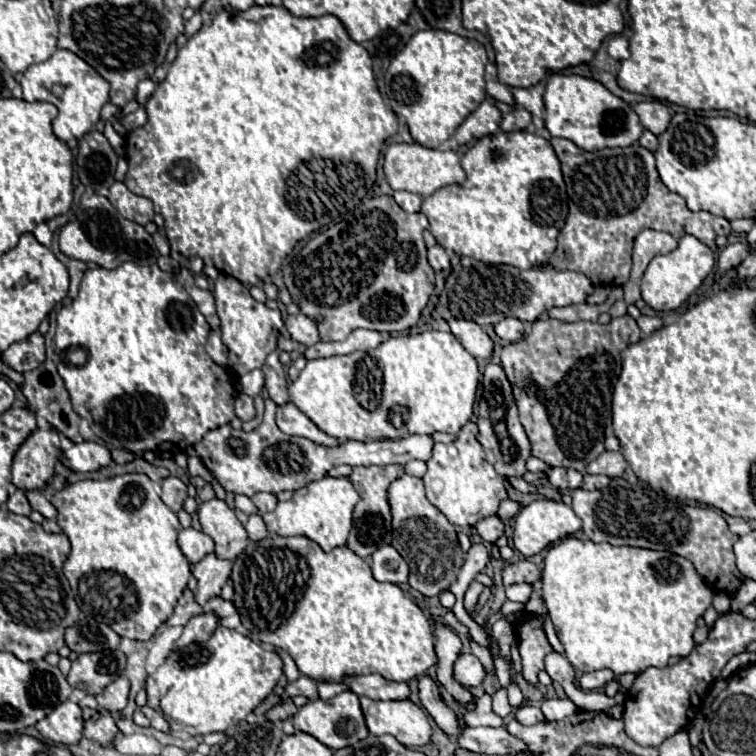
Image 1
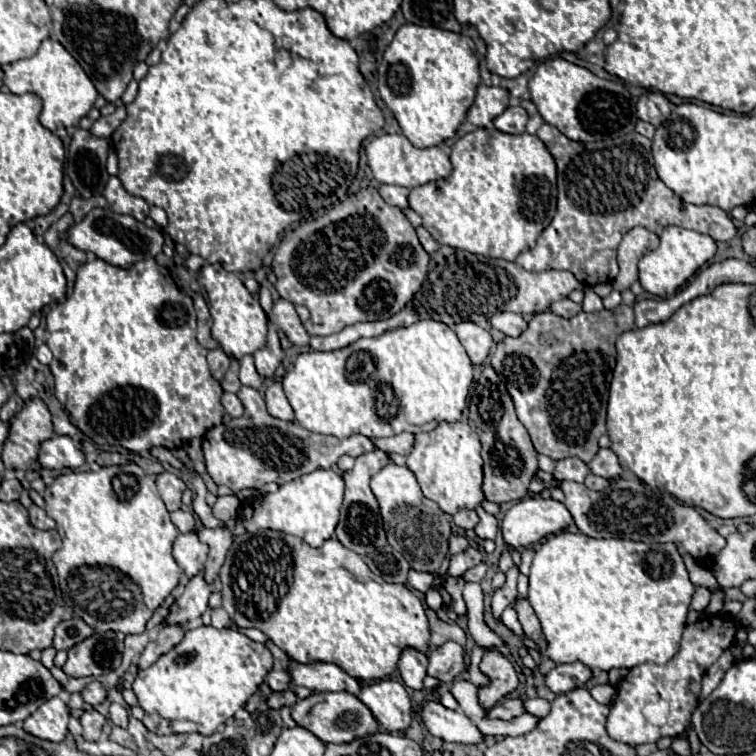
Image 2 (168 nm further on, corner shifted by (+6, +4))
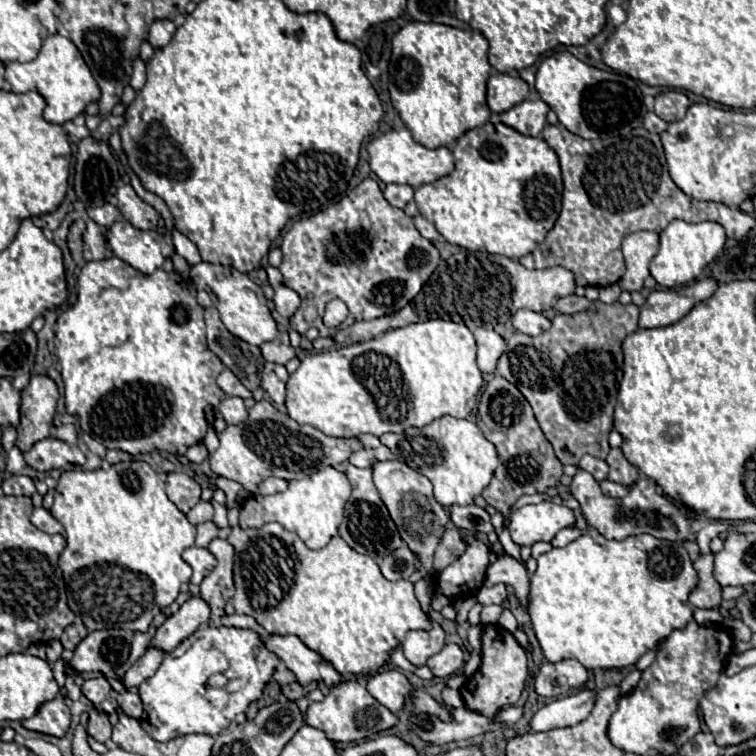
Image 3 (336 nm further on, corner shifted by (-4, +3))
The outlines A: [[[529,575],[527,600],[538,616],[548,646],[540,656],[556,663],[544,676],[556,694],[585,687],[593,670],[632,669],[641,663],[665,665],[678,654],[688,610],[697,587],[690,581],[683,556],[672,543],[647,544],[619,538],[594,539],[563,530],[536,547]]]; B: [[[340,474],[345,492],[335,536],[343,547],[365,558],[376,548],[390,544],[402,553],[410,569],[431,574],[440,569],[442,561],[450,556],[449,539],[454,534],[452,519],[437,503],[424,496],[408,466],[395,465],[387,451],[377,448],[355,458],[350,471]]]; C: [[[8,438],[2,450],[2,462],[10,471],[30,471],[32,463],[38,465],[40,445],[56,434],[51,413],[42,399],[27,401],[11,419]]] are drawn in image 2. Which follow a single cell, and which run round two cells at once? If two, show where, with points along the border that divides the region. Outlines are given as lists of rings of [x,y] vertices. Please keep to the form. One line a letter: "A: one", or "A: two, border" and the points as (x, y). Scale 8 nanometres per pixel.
A: two, border (556, 664), (579, 661), (592, 670)
B: two, border (392, 462), (386, 464), (369, 481), (371, 492), (378, 503), (387, 543)
C: one

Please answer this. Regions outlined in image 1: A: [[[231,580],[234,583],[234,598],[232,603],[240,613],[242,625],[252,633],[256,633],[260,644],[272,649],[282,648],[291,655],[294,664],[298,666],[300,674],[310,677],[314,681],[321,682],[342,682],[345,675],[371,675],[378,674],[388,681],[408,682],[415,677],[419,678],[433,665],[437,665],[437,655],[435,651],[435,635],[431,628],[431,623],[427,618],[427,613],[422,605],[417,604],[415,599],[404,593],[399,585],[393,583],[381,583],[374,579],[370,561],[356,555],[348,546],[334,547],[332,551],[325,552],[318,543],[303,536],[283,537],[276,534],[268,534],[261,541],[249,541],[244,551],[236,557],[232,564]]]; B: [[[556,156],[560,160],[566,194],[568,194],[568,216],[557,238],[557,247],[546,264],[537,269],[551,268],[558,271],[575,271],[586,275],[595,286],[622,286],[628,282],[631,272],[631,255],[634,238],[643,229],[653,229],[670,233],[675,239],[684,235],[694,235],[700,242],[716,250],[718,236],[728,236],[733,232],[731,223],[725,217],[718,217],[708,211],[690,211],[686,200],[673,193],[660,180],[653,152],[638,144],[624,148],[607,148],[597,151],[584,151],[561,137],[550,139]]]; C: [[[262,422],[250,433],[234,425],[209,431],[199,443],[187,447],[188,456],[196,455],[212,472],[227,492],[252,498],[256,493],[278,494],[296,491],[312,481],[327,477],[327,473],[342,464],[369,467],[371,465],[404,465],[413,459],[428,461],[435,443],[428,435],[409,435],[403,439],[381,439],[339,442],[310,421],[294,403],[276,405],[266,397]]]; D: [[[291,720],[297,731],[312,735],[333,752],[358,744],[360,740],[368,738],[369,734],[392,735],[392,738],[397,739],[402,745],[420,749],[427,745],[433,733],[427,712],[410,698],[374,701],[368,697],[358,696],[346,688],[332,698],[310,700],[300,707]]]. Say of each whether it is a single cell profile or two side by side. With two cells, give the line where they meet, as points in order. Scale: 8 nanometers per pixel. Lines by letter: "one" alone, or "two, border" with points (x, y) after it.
A: one
B: one
C: two, border (278, 405), (274, 413), (275, 423), (287, 434), (303, 436), (326, 446), (339, 443)
D: two, border (359, 696), (359, 704), (369, 733)

